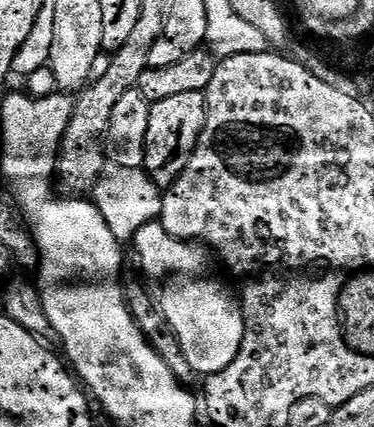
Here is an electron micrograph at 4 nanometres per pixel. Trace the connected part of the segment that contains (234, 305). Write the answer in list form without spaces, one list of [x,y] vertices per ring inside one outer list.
[[[160,222],[148,223],[139,229],[132,239],[132,246],[138,251],[138,260],[146,271],[145,279],[156,293],[158,307],[162,309],[164,318],[176,331],[183,354],[192,370],[199,377],[205,378],[215,376],[228,367],[240,350],[246,324],[242,321],[242,310],[235,293],[234,296],[230,293],[229,286],[214,273],[214,268],[210,265],[211,253],[201,243],[177,240],[175,236],[168,234],[168,230],[164,230]]]

